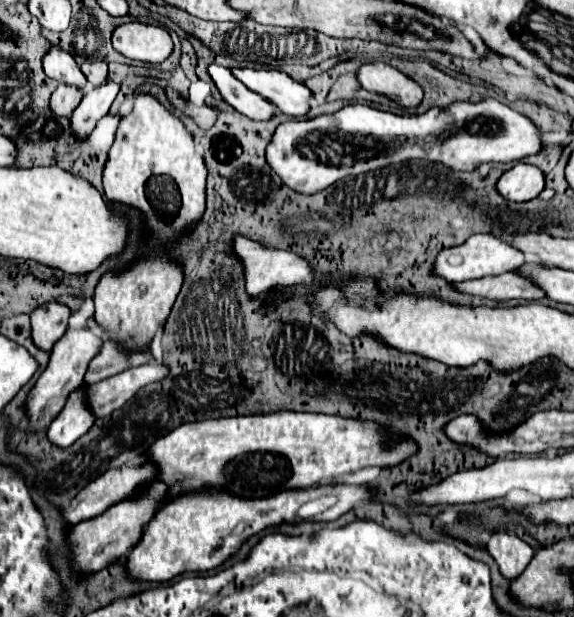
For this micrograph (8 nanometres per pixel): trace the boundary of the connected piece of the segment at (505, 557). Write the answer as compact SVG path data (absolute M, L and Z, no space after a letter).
M494 533L486 549L492 555L492 559L498 563L502 577L506 577L508 581L514 581L534 557L534 549L528 543L508 533Z

